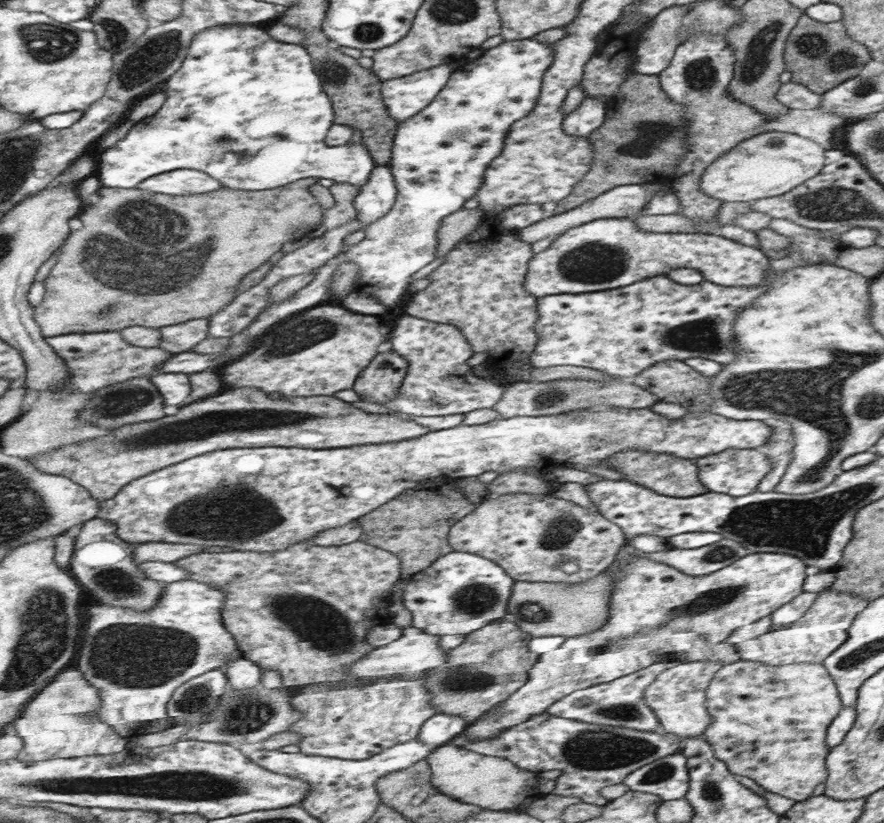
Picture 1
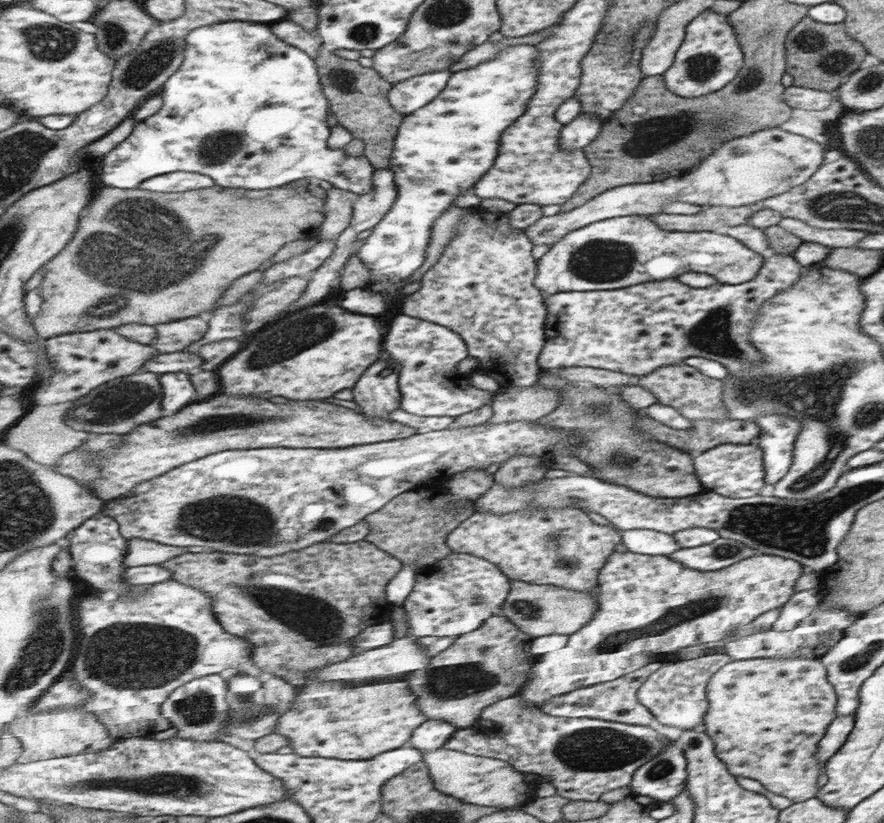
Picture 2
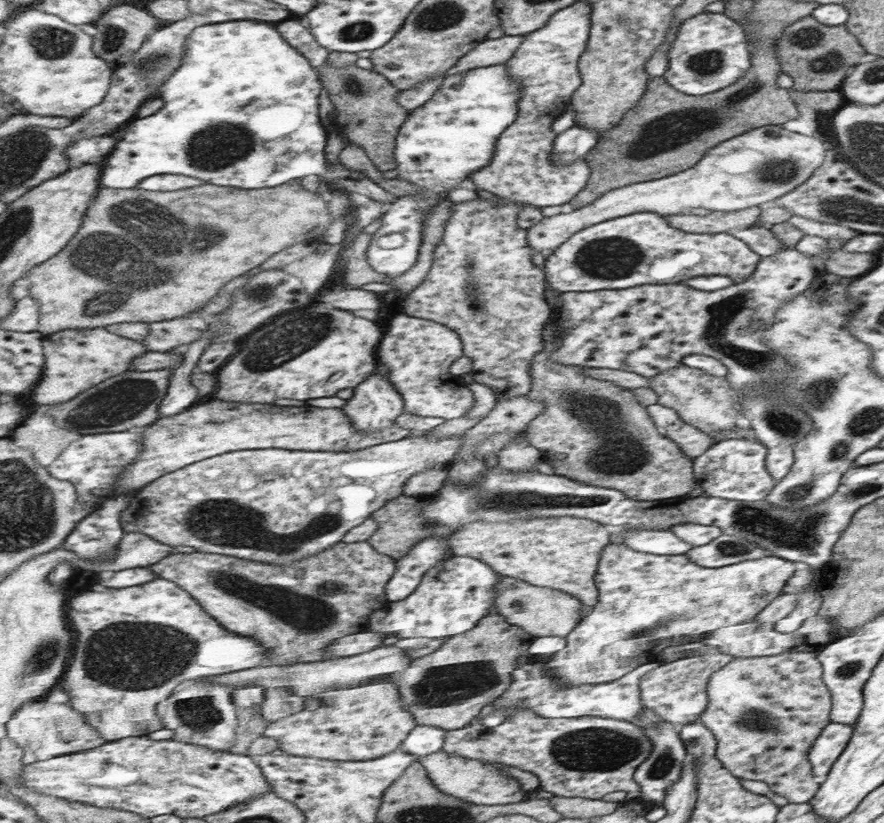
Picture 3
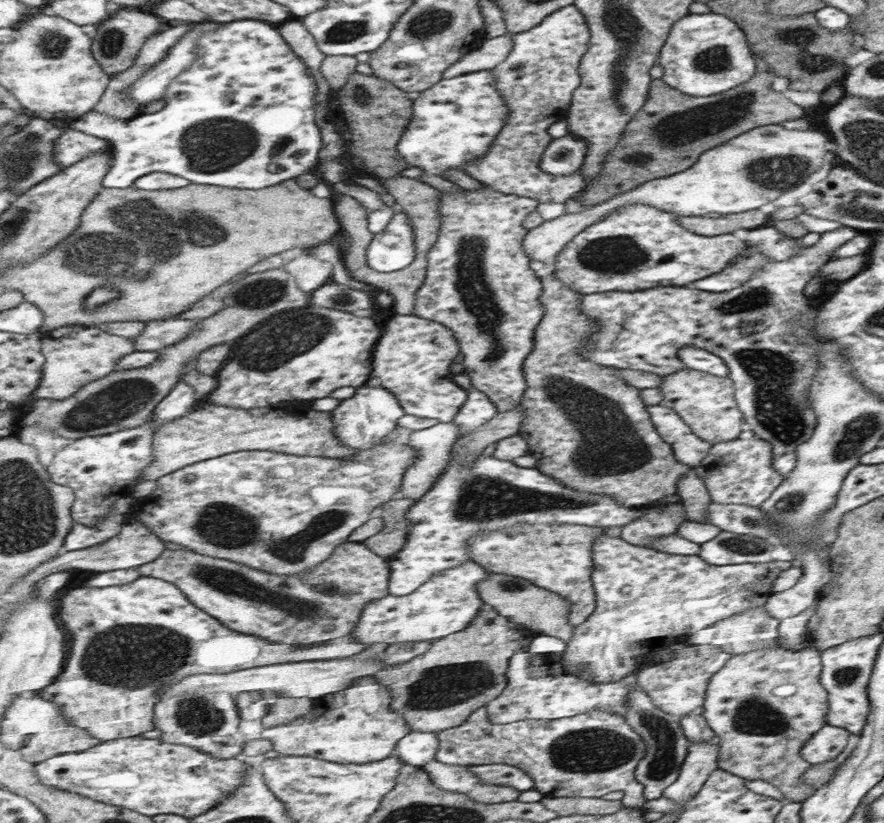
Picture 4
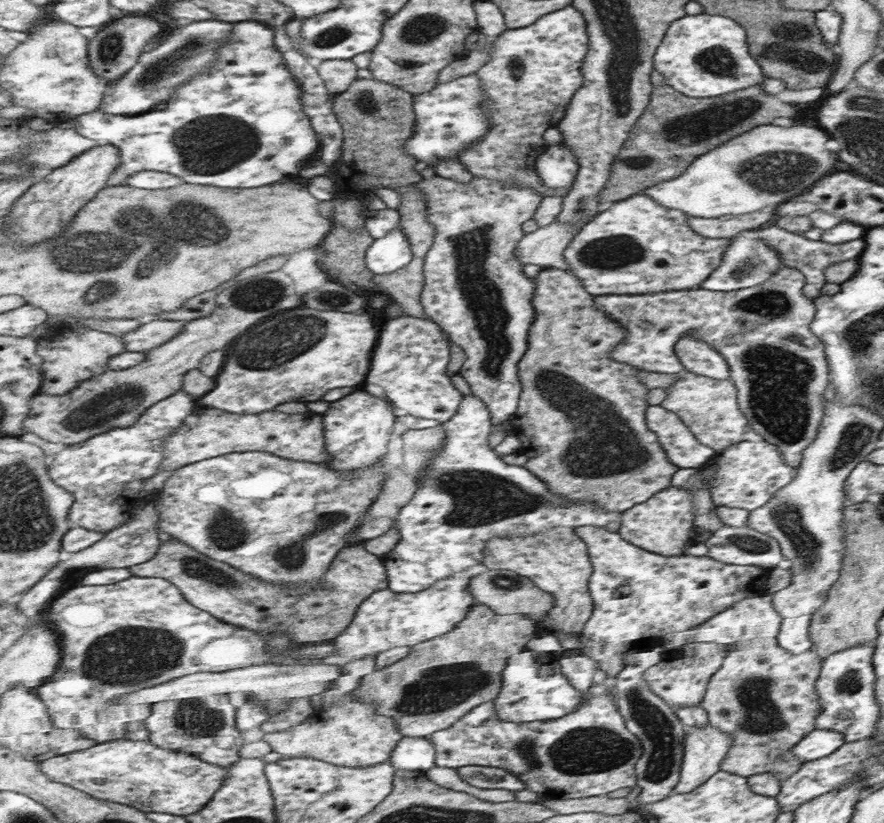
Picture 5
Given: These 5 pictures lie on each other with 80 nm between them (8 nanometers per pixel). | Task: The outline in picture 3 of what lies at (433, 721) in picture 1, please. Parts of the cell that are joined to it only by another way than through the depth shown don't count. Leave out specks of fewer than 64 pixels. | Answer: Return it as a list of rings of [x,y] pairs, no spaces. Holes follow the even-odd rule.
[[[416,726],[404,739],[399,749],[411,754],[415,760],[435,754],[442,749],[445,732],[445,730],[439,730],[433,726]]]

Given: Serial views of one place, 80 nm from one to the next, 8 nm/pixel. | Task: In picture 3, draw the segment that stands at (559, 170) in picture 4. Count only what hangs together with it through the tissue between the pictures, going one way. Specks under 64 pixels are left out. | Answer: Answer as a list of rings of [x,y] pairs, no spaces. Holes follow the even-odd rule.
[[[575,124],[570,126],[556,135],[551,150],[552,162],[562,168],[575,159],[583,159],[584,154],[598,142],[598,137],[593,129]]]

